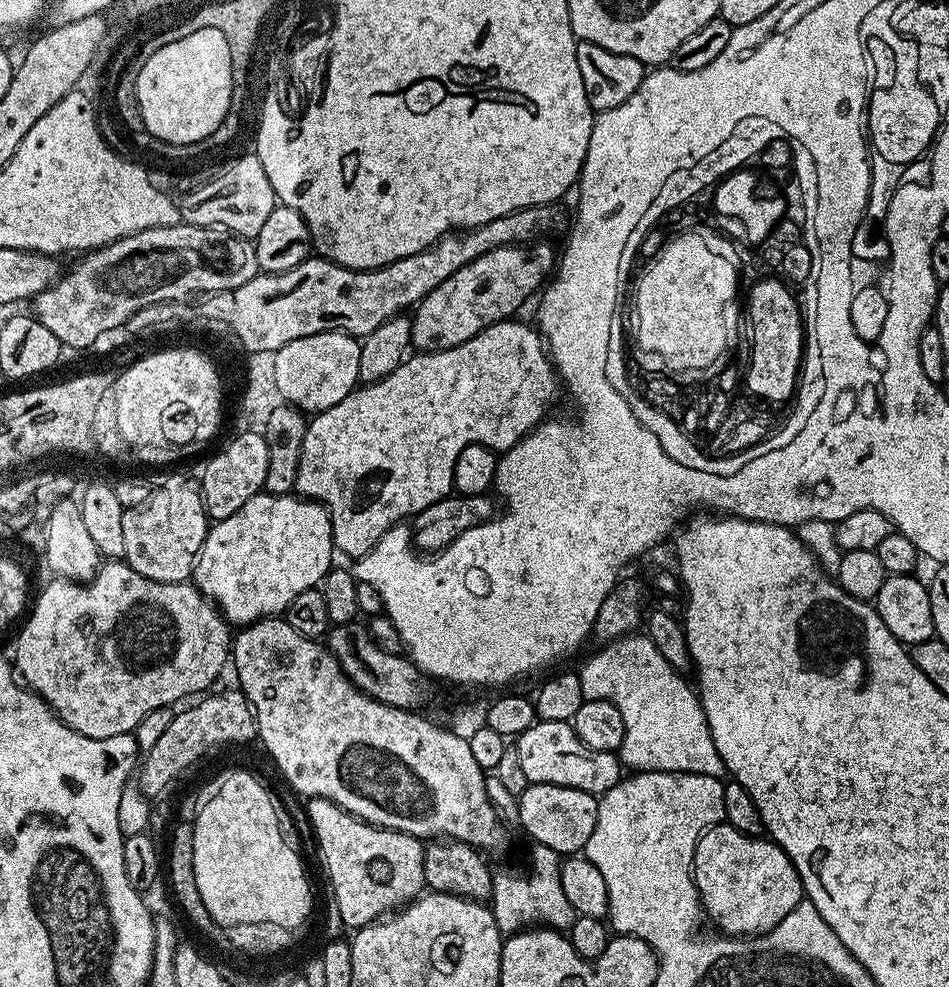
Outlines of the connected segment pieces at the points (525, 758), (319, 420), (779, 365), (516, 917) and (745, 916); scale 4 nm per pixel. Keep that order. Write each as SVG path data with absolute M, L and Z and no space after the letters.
M537 719L520 736L515 737L514 751L518 754L518 763L522 766L529 784L553 784L570 786L574 790L586 790L593 794L603 794L622 779L622 763L616 752L594 750L578 738L567 720L550 722Z
M520 318L499 320L497 324L491 324L474 338L462 342L462 346L409 355L404 363L398 366L398 370L394 370L377 384L357 387L349 396L342 398L342 402L330 406L324 412L315 413L309 419L306 438L302 442L302 458L298 462L296 492L301 497L314 500L328 509L328 517L332 520L332 542L337 553L345 552L346 555L352 556L351 558L365 556L380 541L382 534L386 534L386 530L404 522L404 519L407 521L409 518L415 518L422 510L426 510L426 506L434 506L434 502L453 495L454 462L458 462L458 454L462 454L466 446L481 444L497 454L506 453L549 415L548 407L556 396L558 377L555 368L552 367L544 337L531 323L529 324L523 324Z
M760 284L752 292L752 301L746 305L746 315L752 319L752 340L756 340L756 364L752 364L752 388L760 396L788 396L792 380L796 380L796 352L800 352L800 316L796 316L796 304L788 300L788 292L780 284Z
M533 843L531 847L532 853L528 856L528 869L525 872L515 872L514 869L508 868L505 872L497 871L492 878L490 907L494 922L504 938L522 932L525 928L537 926L566 930L571 927L576 917L566 894L563 893L561 855L550 850L550 846Z
M717 822L705 827L698 846L694 850L692 877L696 883L696 892L700 896L700 906L705 917L712 919L712 924L725 936L751 938L761 932L774 930L782 918L794 910L805 899L804 884L800 881L798 870L779 844L763 835L752 835L735 829L730 823Z

